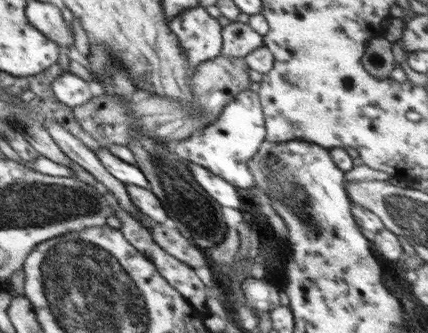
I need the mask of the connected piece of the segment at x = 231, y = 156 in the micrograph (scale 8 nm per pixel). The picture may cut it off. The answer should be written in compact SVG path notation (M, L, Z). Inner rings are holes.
M244 90L238 93L237 96L228 105L226 105L226 107L224 107L222 113L220 113L220 115L218 116L217 121L208 125L206 129L202 128L200 131L197 131L196 134L191 135L190 137L188 137L188 139L184 139L184 141L179 141L178 145L176 146L175 153L188 162L204 166L204 168L210 170L213 174L218 175L218 177L225 179L227 182L230 182L232 185L234 185L234 187L237 187L239 190L246 189L246 191L244 191L244 193L246 193L248 189L252 189L254 185L254 178L253 175L251 174L251 171L249 170L247 163L249 162L249 159L252 159L253 155L256 154L256 152L258 152L258 149L265 140L265 137L266 137L265 119L261 108L261 103L259 103L258 94L251 90Z

